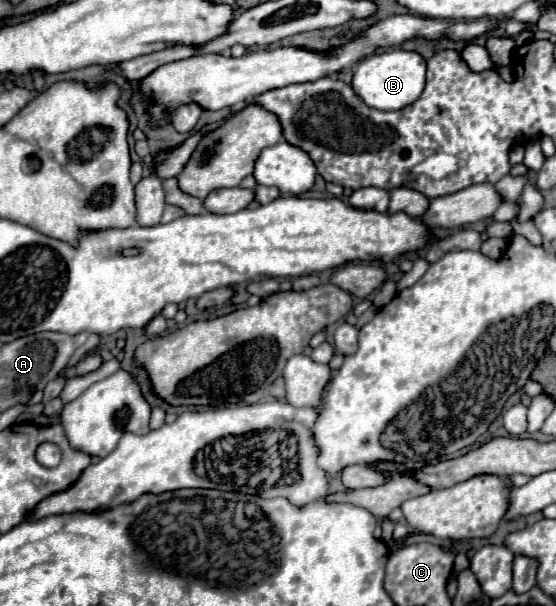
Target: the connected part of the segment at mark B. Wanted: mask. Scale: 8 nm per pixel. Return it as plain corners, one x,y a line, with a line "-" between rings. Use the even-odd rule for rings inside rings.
401,49
371,55
355,67
351,85
355,93
373,109
381,109
381,111
403,109
405,105
417,101
417,97
425,89
425,59
419,53
401,51

